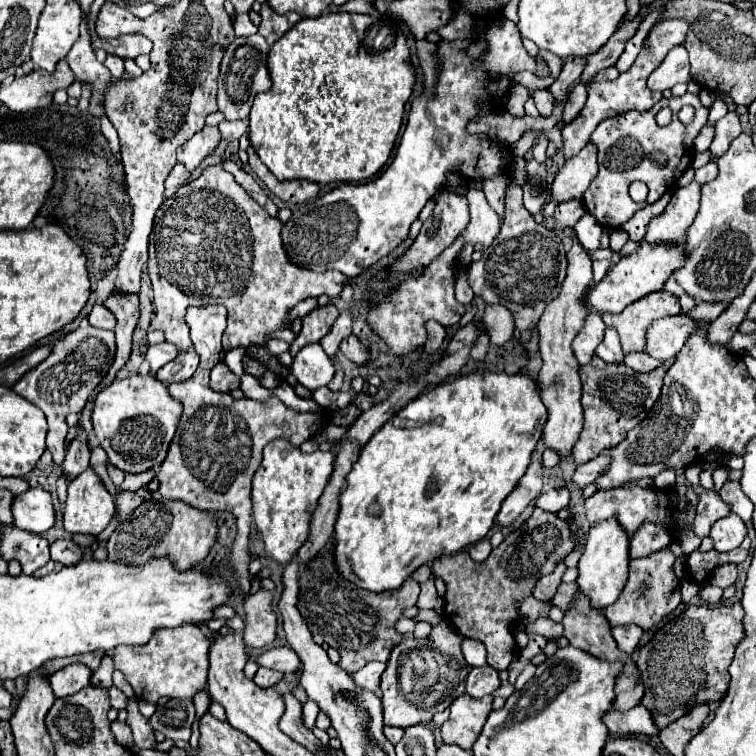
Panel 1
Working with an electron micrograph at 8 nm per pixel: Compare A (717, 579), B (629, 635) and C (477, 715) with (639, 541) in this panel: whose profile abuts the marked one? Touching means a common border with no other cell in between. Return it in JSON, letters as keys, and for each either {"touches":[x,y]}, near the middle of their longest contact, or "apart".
{"A":"apart","B":"apart","C":"apart"}

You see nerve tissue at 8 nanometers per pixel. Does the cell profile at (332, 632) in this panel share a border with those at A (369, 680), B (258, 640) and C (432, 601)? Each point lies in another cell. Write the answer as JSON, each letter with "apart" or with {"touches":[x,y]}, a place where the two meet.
{"A":{"touches":[367,663]},"B":"apart","C":{"touches":[418,595]}}

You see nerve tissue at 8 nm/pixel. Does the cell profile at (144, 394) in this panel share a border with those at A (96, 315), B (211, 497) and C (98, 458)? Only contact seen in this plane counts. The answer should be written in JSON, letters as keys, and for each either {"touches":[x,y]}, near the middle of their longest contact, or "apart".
{"A":"apart","B":{"touches":[177,423]},"C":{"touches":[104,451]}}

